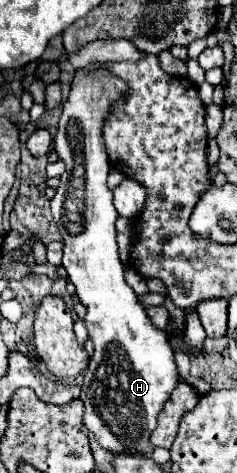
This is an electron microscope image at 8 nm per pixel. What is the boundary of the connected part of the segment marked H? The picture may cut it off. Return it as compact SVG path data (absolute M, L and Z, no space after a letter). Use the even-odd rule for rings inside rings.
M100 66L76 70L70 96L64 102L54 150L66 164L66 172L50 206L66 244L62 266L76 286L80 302L86 306L84 326L94 344L80 394L86 406L82 424L86 432L96 436L102 448L114 454L150 454L148 440L152 428L156 428L156 416L180 376L168 336L148 320L144 306L124 280L124 266L118 258L114 228L118 212L112 204L112 190L106 186L110 162L104 148L102 126L110 114L110 104L126 96L128 84L98 68Z

